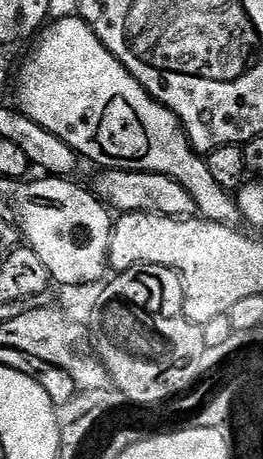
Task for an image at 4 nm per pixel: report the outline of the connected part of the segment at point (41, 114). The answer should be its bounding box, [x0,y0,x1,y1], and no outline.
[16,16,242,227]

